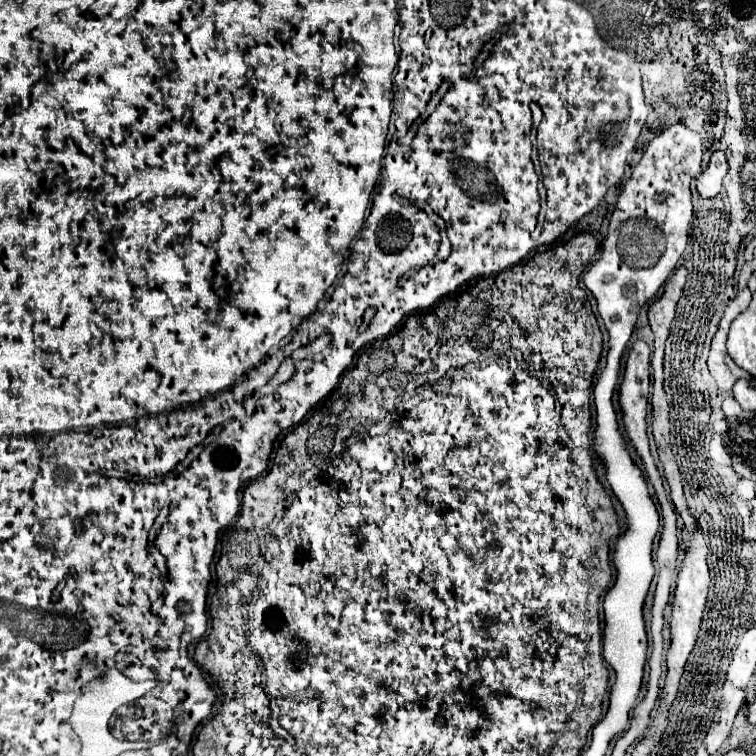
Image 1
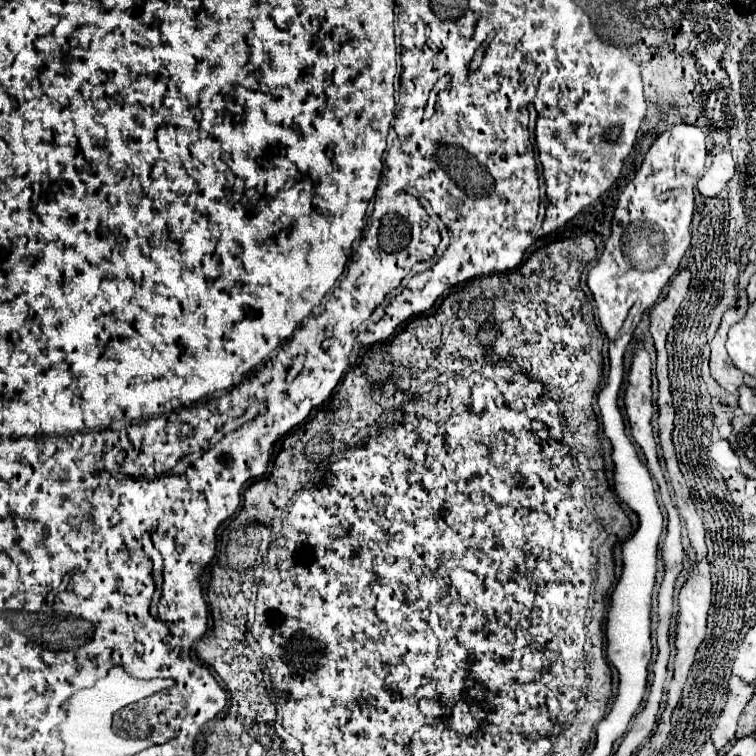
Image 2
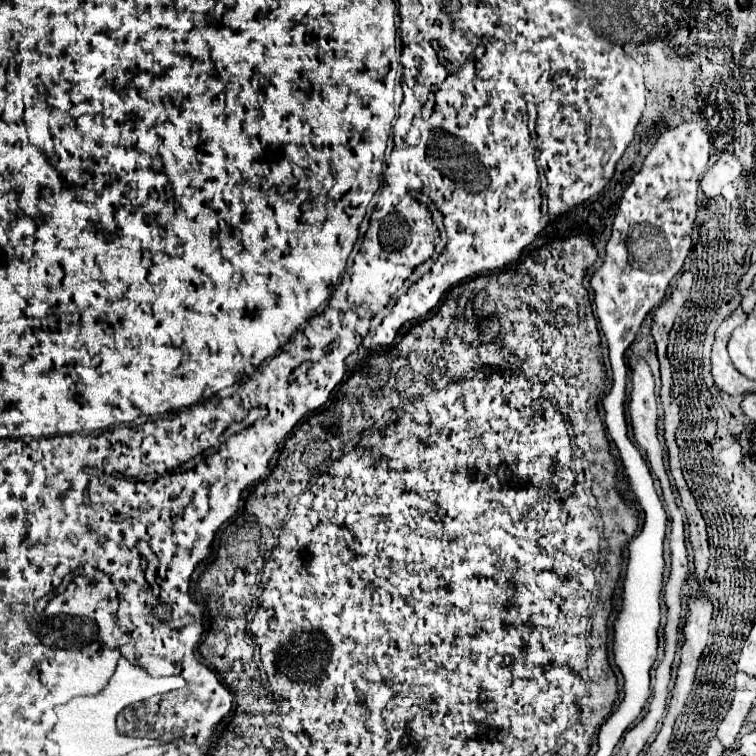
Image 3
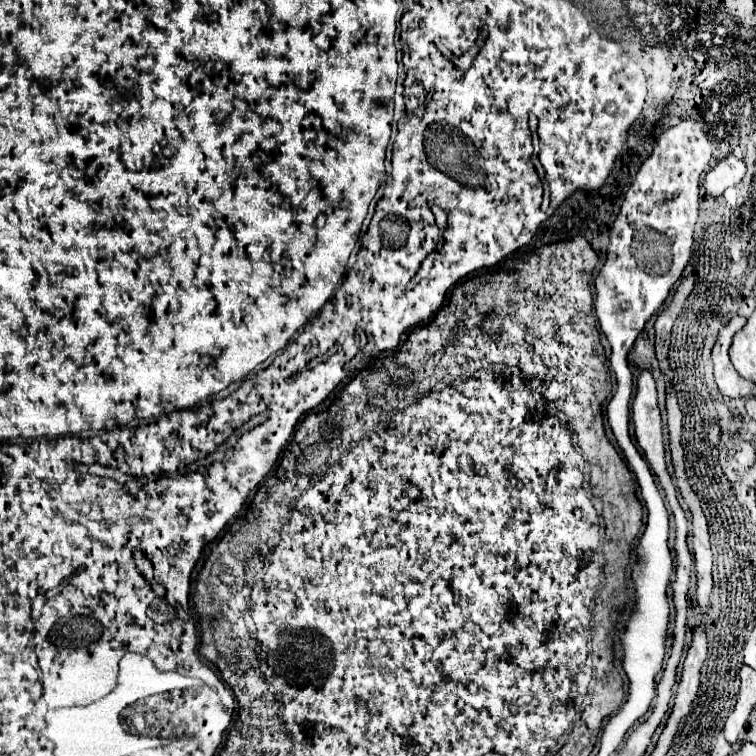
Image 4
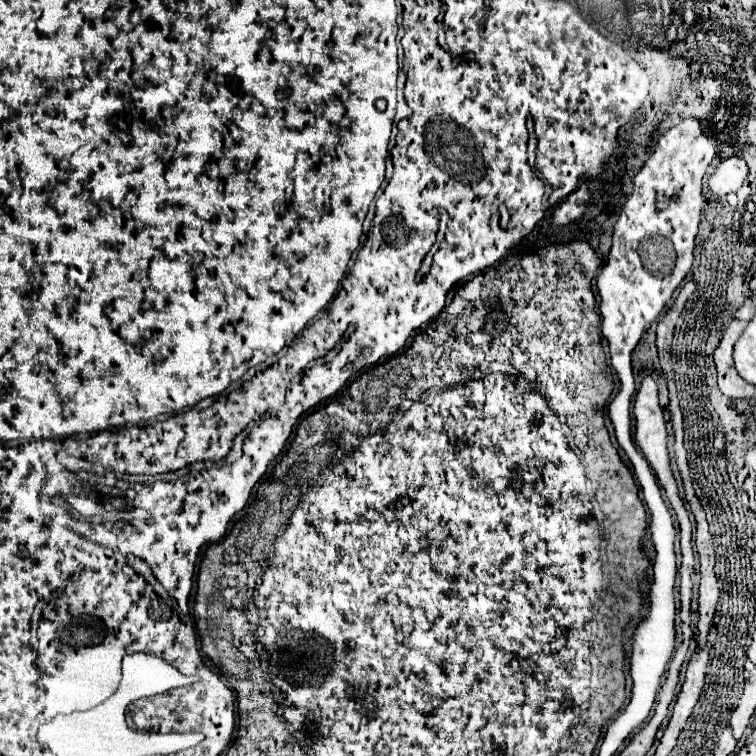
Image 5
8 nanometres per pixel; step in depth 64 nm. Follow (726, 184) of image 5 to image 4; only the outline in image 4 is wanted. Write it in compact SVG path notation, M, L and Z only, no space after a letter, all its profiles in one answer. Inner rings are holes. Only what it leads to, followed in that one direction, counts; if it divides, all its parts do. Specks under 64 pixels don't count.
M728 156L722 162L718 162L710 172L712 172L710 178L714 178L714 184L732 188L744 178L744 162L736 156Z

